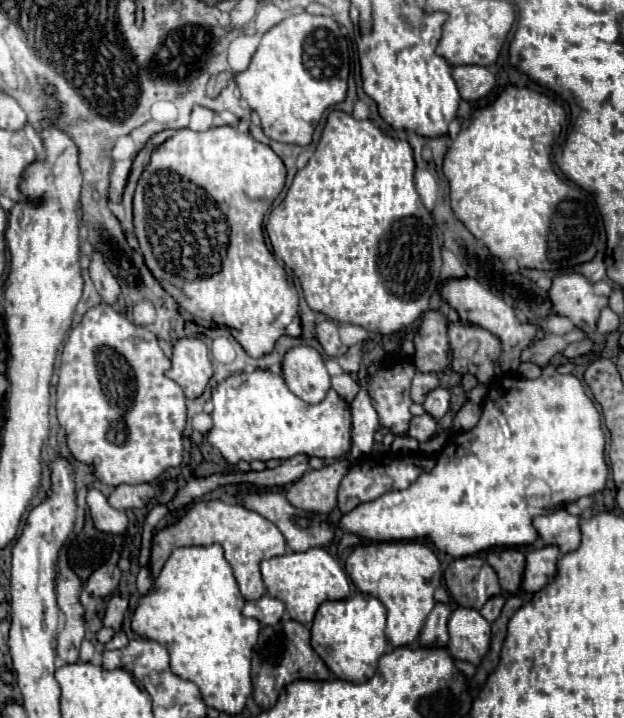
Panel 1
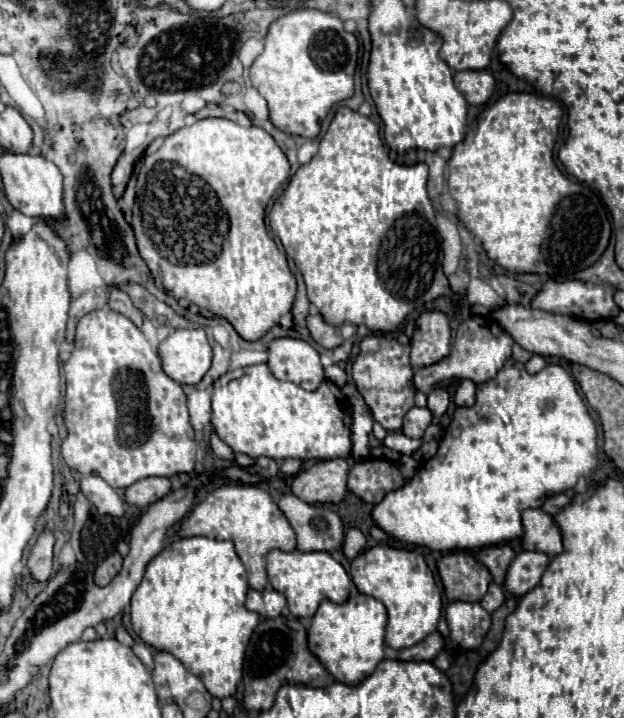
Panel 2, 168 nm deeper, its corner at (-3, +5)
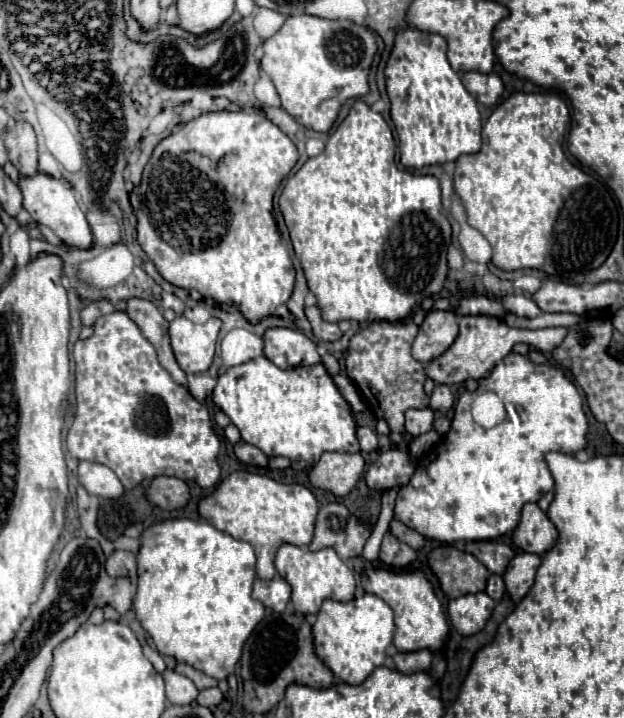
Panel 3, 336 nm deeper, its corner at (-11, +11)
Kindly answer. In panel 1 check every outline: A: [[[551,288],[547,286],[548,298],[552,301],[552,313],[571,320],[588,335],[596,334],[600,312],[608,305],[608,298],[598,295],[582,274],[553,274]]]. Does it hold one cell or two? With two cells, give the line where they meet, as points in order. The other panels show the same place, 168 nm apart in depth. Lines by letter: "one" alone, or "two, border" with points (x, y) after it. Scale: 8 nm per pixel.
A: one

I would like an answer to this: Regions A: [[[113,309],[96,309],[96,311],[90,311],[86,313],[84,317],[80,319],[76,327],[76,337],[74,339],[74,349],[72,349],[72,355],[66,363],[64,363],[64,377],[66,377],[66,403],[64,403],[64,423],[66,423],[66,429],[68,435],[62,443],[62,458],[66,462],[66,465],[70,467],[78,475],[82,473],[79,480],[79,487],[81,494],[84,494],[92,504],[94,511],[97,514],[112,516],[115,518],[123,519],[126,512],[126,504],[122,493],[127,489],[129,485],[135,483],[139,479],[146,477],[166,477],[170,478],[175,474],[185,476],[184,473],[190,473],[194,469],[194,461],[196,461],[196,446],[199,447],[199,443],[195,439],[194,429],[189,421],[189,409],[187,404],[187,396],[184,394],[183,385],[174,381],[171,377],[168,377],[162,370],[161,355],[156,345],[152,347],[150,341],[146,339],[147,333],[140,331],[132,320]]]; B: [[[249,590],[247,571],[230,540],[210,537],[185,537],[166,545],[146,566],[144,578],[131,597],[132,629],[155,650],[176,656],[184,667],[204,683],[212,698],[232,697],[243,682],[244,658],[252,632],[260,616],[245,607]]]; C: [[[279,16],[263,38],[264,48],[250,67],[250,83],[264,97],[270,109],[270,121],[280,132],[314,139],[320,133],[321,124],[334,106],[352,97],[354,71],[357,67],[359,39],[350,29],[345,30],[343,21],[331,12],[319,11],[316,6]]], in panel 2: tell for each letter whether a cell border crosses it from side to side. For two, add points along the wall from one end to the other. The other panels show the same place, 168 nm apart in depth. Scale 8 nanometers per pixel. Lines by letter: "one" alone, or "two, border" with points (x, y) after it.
A: two, border (81, 476), (97, 474), (112, 487), (120, 491)
B: one
C: one

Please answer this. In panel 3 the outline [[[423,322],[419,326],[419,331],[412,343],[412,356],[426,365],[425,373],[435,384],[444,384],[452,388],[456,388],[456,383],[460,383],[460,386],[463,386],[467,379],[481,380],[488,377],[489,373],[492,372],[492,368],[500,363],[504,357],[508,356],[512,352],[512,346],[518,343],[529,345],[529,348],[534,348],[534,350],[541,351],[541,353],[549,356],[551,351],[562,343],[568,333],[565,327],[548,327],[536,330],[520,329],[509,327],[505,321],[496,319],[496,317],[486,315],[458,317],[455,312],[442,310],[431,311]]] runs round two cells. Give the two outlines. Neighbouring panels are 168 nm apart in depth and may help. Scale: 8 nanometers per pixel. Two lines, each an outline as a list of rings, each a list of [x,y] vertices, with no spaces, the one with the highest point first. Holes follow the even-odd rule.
[[[438,310],[431,311],[423,322],[412,343],[411,353],[427,365],[454,343],[458,337],[459,320],[455,312]]]
[[[486,315],[459,316],[458,320],[459,332],[454,343],[452,343],[452,345],[448,347],[448,350],[444,351],[440,357],[432,359],[432,361],[425,366],[427,377],[435,384],[444,384],[451,386],[452,388],[456,388],[456,383],[460,383],[460,386],[463,386],[467,379],[481,380],[488,377],[489,373],[492,372],[492,368],[500,363],[504,357],[508,356],[508,354],[512,352],[512,346],[517,345],[518,343],[529,345],[529,348],[534,348],[534,350],[541,351],[541,353],[549,356],[551,351],[562,343],[568,333],[567,328],[565,327],[548,327],[536,330],[513,328],[509,327],[509,325],[501,319]]]

